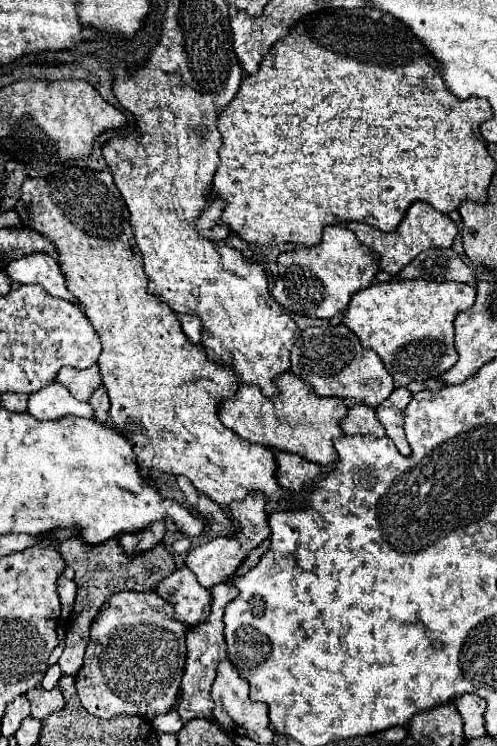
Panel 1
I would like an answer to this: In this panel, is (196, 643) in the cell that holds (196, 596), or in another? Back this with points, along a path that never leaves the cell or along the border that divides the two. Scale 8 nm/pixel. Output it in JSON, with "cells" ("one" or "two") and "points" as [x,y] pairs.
{"cells":"two","points":[[188,628],[195,628],[196,625],[203,624],[210,617],[212,605],[212,593],[210,593],[210,590]]}

